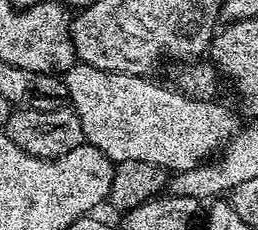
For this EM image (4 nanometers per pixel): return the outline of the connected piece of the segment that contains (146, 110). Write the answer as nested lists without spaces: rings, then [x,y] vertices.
[[[77,62],[62,77],[68,91],[70,107],[82,122],[85,141],[102,150],[102,154],[106,154],[116,164],[154,162],[159,168],[176,172],[196,168],[217,150],[223,149],[238,131],[236,116],[226,105],[216,104],[215,99],[198,100],[194,96],[185,96],[183,91],[176,89],[175,92],[164,84],[155,84],[155,79],[147,76],[98,70],[89,64]]]

